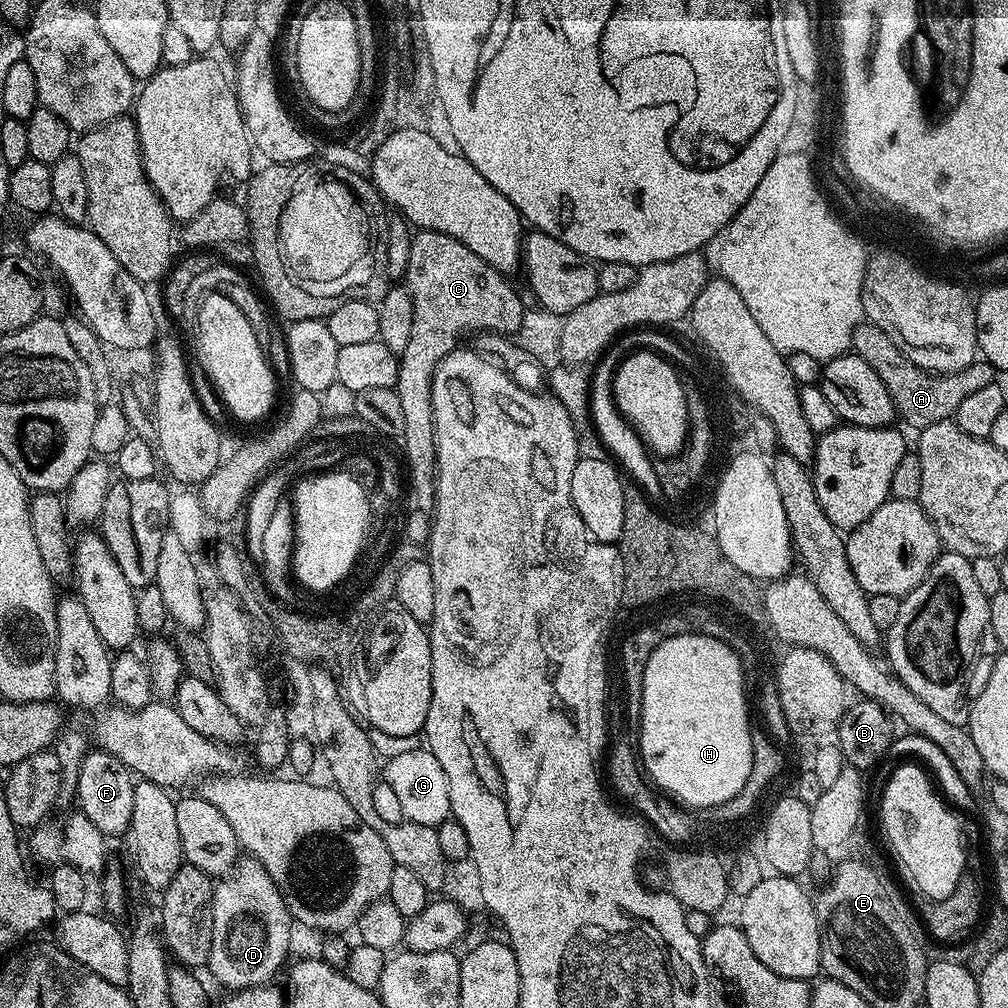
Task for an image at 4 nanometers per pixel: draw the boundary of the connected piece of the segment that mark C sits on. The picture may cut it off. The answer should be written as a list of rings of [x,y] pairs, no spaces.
[[[417,231],[412,237],[409,265],[406,266],[403,283],[414,302],[414,327],[410,329],[410,342],[406,350],[399,353],[400,369],[396,392],[403,409],[404,456],[408,459],[406,469],[411,473],[410,487],[416,492],[416,503],[421,509],[433,507],[436,499],[436,435],[434,434],[434,410],[432,409],[432,379],[436,368],[450,353],[457,351],[463,332],[500,332],[516,334],[526,311],[526,304],[520,301],[512,289],[507,275],[491,268],[474,250],[462,246],[454,238],[441,232]]]

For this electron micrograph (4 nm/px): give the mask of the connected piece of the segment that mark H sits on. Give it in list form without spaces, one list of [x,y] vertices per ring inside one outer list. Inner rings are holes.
[[[684,634],[682,639],[666,641],[664,648],[655,649],[654,654],[650,654],[650,662],[646,662],[646,674],[642,678],[639,759],[647,779],[661,793],[669,792],[689,804],[684,805],[689,809],[713,810],[726,803],[739,794],[750,775],[754,728],[750,723],[743,667],[737,653],[732,644],[723,644],[718,638]]]

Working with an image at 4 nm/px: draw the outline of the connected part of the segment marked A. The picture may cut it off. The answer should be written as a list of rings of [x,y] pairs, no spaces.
[[[861,322],[854,330],[851,351],[860,356],[862,362],[866,362],[866,366],[870,366],[874,374],[878,374],[878,378],[882,378],[882,386],[890,390],[897,417],[901,421],[904,419],[914,430],[953,419],[958,406],[966,397],[974,394],[974,390],[982,390],[982,386],[990,386],[998,376],[996,369],[983,358],[957,372],[928,372],[907,360],[900,352],[899,344],[894,343],[880,327],[871,322]]]

